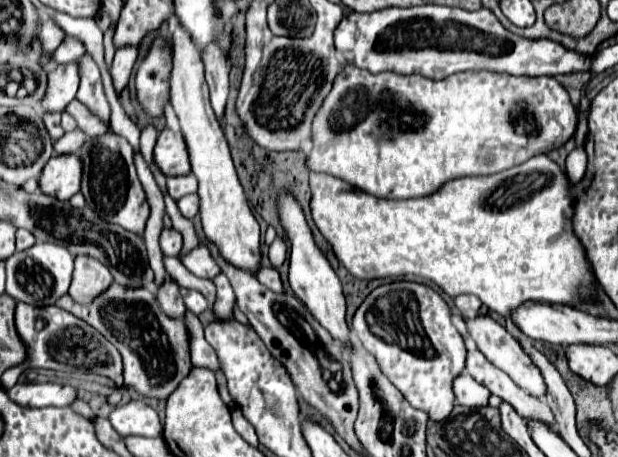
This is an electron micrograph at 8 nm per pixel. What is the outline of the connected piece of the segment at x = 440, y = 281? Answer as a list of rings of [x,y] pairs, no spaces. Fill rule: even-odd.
[[[545,154],[533,156],[531,160],[515,166],[515,168],[509,168],[509,170],[503,170],[503,172],[497,172],[497,174],[491,174],[491,176],[467,176],[467,178],[449,180],[437,192],[433,192],[429,196],[421,196],[421,198],[409,198],[409,200],[377,198],[377,196],[361,192],[361,190],[357,190],[353,186],[347,186],[339,178],[333,178],[329,174],[317,174],[317,172],[311,172],[309,184],[311,184],[311,216],[313,216],[313,222],[319,228],[319,232],[325,236],[325,240],[333,246],[333,252],[335,252],[339,264],[343,264],[347,268],[347,272],[351,276],[355,276],[355,278],[373,280],[373,278],[415,274],[419,278],[431,280],[433,284],[437,284],[451,298],[461,296],[461,294],[475,294],[475,296],[481,298],[481,302],[485,306],[489,306],[491,310],[495,310],[501,316],[509,316],[509,312],[513,308],[517,308],[517,304],[521,304],[525,300],[551,302],[551,304],[579,304],[585,298],[595,298],[597,296],[595,288],[593,288],[593,274],[589,270],[585,250],[581,248],[581,242],[577,240],[577,236],[573,234],[573,228],[571,228],[573,202],[571,202],[571,194],[569,194],[569,180],[567,180],[565,172],[553,160],[549,160]]]

